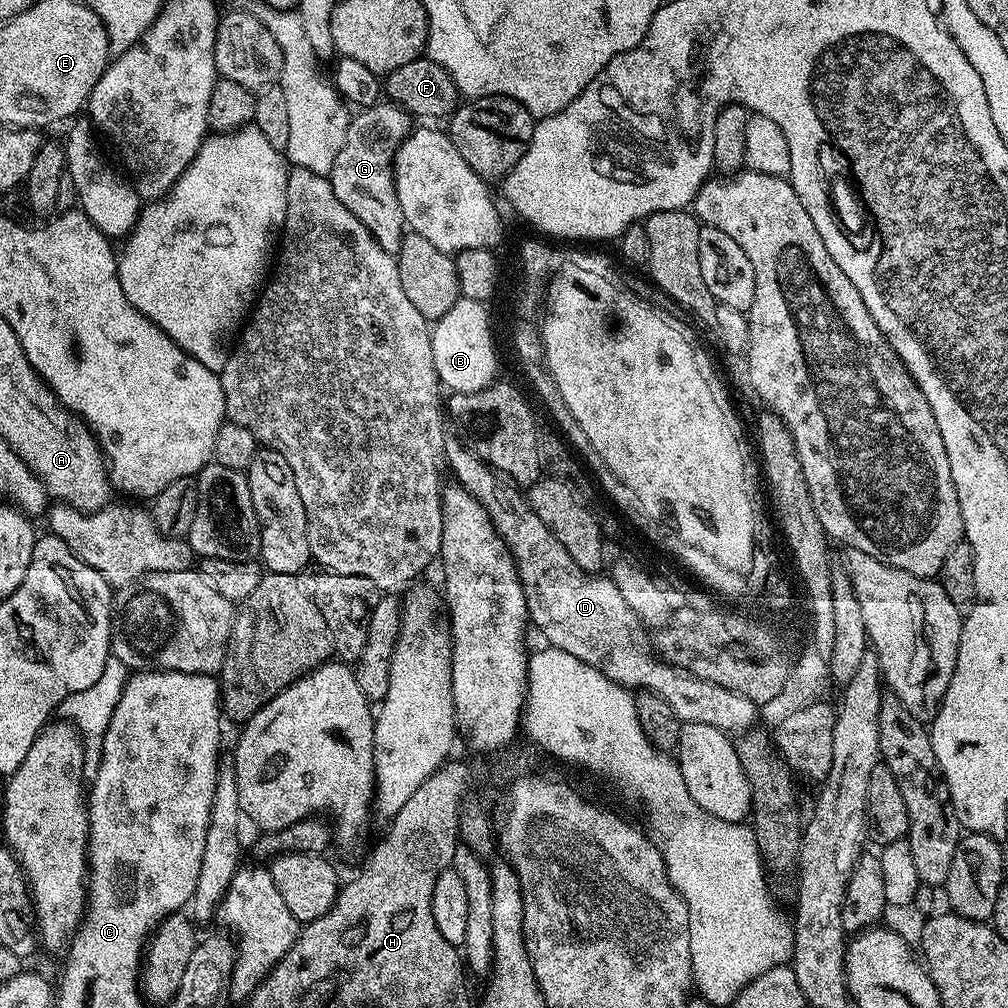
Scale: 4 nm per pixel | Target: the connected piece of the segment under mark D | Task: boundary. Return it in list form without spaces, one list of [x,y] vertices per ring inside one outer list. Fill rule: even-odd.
[[[452,434],[445,435],[443,459],[447,465],[449,462],[452,466],[460,487],[465,488],[484,507],[494,530],[503,538],[504,545],[510,550],[524,587],[529,621],[548,639],[545,641],[551,647],[566,650],[566,654],[574,654],[574,658],[586,662],[586,666],[594,666],[594,670],[606,674],[606,678],[610,678],[623,688],[658,694],[658,698],[665,700],[684,724],[705,724],[714,726],[719,732],[729,734],[743,734],[757,727],[758,705],[750,698],[726,690],[714,682],[706,682],[689,672],[681,672],[673,664],[661,660],[656,655],[649,637],[647,640],[640,633],[642,625],[639,618],[634,614],[634,610],[630,610],[630,606],[626,606],[622,593],[618,591],[618,586],[614,586],[612,579],[604,574],[582,570],[582,566],[578,566],[578,562],[570,558],[566,546],[562,546],[562,542],[558,542],[556,535],[548,529],[546,522],[538,518],[538,514],[528,504],[525,493],[501,476],[495,468],[485,463],[475,451],[473,452],[458,437]]]

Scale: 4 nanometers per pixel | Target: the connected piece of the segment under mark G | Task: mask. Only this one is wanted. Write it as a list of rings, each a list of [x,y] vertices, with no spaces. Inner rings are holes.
[[[391,102],[369,104],[357,112],[360,113],[349,119],[342,150],[338,150],[338,158],[334,158],[330,173],[334,194],[338,194],[338,200],[346,210],[367,226],[382,250],[395,254],[400,251],[406,225],[396,193],[394,153],[410,131],[410,116],[399,104]]]

